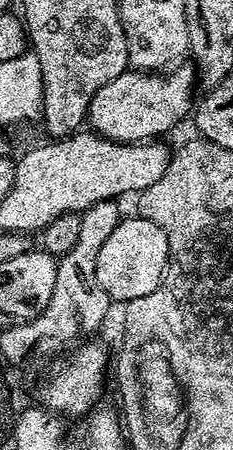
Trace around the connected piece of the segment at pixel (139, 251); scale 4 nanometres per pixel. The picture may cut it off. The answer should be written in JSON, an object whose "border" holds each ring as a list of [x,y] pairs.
{"border":[[[140,217],[122,218],[116,229],[103,242],[98,257],[98,283],[113,301],[124,305],[135,297],[147,297],[161,284],[165,267],[169,263],[167,233],[149,219]]]}

